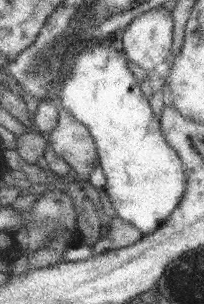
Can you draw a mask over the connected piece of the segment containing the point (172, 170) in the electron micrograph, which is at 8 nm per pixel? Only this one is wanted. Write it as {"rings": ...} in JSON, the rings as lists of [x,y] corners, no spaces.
{"rings":[[[93,41],[89,47],[86,46],[72,56],[69,74],[58,81],[50,96],[58,100],[63,109],[67,109],[91,134],[106,179],[103,188],[108,195],[111,209],[117,217],[136,227],[141,234],[149,235],[167,221],[171,211],[181,201],[187,174],[181,158],[163,138],[160,120],[155,118],[148,100],[141,94],[140,83],[129,72],[126,60],[121,51]]]}

